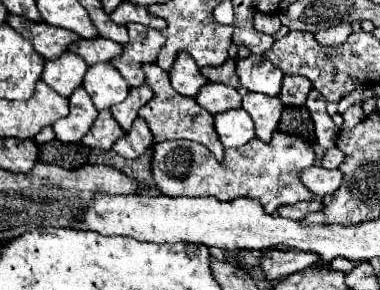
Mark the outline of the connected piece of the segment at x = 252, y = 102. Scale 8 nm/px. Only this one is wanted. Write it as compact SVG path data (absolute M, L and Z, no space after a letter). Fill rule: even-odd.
M248 93L242 99L242 109L256 123L256 137L268 143L270 137L272 137L272 133L278 129L280 113L284 109L284 105L280 103L280 99L278 97L266 97L266 95Z

